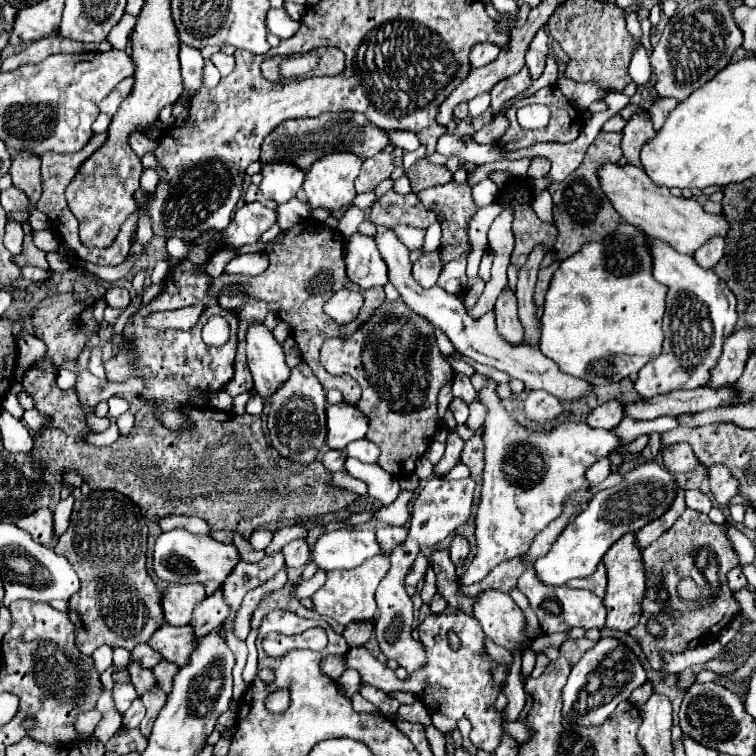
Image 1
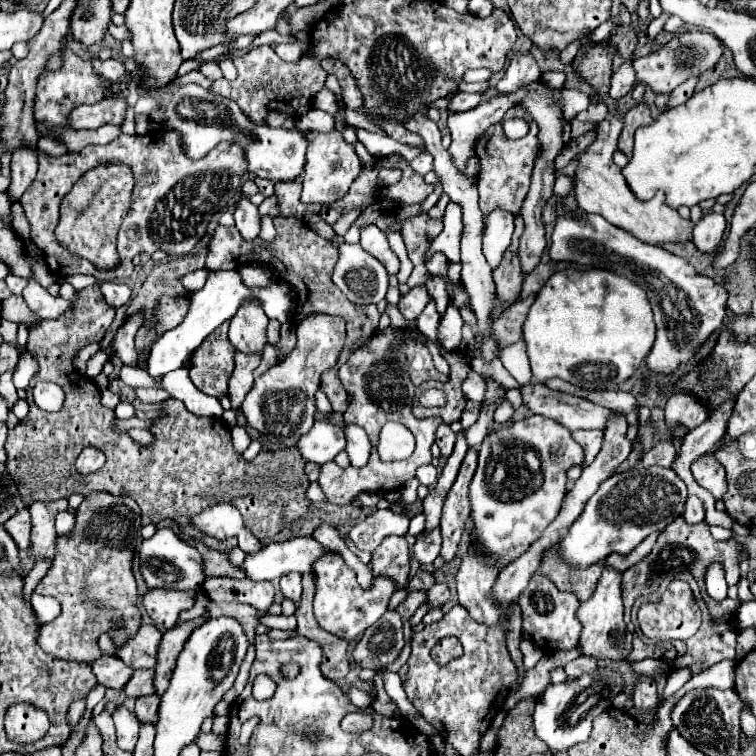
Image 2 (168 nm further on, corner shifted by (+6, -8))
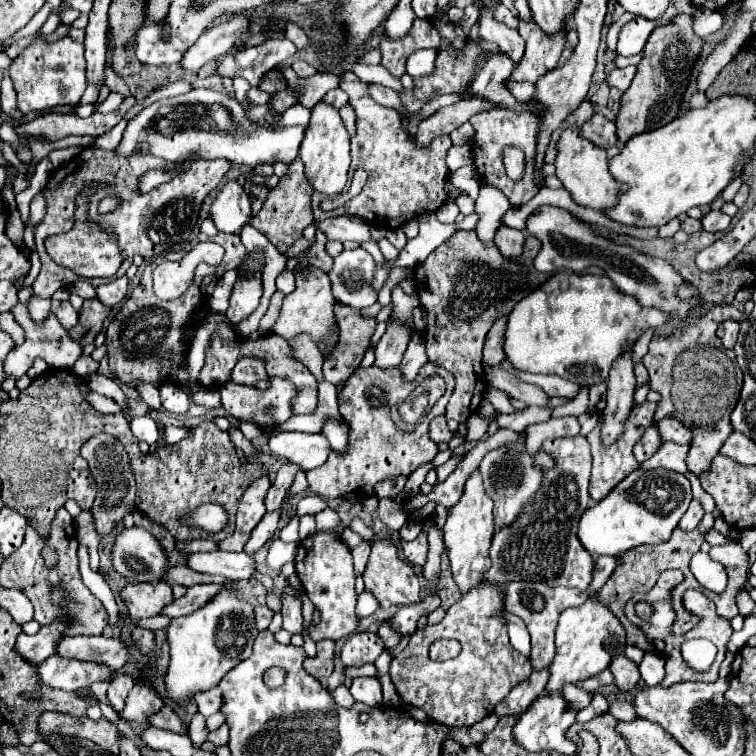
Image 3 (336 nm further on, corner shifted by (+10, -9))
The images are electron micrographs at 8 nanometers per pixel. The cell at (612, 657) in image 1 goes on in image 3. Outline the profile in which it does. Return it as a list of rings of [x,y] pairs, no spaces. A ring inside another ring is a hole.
[[[562,693],[554,695],[542,695],[538,697],[516,721],[514,725],[514,739],[518,745],[522,745],[526,751],[544,751],[544,749],[554,749],[562,755],[574,755],[576,745],[566,739],[566,729],[576,723],[576,711],[572,711],[566,701],[562,699]]]

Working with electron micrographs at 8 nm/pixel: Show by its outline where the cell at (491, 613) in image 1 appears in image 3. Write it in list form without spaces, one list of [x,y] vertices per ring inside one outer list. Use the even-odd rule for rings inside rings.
[[[476,469],[470,475],[470,479],[466,481],[460,501],[452,509],[448,509],[448,517],[446,517],[446,523],[442,529],[446,551],[450,557],[452,575],[454,575],[454,581],[458,583],[462,593],[470,591],[472,587],[478,587],[482,583],[484,573],[490,569],[488,549],[490,549],[492,535],[494,535],[492,507],[494,507],[494,501],[482,489],[482,475],[478,475],[478,469]]]

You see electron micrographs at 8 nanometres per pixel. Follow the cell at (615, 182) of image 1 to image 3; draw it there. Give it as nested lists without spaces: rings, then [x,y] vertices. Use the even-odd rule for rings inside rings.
[[[576,125],[566,127],[562,131],[562,135],[556,143],[556,149],[558,149],[558,155],[556,155],[556,161],[554,161],[556,177],[562,181],[564,189],[570,191],[572,199],[578,205],[592,207],[592,209],[598,209],[598,211],[614,207],[620,183],[614,181],[614,177],[608,173],[606,151],[600,149],[598,145],[594,145],[592,141],[580,137],[580,127],[576,127]]]

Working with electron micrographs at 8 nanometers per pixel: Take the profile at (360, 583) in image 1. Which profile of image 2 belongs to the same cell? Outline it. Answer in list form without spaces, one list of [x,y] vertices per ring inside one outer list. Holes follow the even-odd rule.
[[[326,554],[314,564],[316,576],[316,596],[314,596],[314,616],[322,630],[336,634],[344,640],[356,640],[368,626],[372,626],[386,610],[390,596],[398,590],[390,578],[374,578],[370,588],[362,588],[356,580],[356,572],[344,564],[338,554]]]

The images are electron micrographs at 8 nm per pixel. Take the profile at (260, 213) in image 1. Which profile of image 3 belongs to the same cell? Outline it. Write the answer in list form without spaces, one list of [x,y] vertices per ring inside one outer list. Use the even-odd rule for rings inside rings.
[[[228,181],[210,205],[210,219],[220,233],[240,233],[252,219],[250,197],[238,181]]]

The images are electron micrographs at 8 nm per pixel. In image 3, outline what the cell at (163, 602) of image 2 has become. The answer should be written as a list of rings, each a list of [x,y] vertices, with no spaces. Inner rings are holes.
[[[166,581],[158,583],[128,583],[120,591],[120,597],[134,619],[156,617],[160,615],[162,607],[174,601],[172,589]]]

